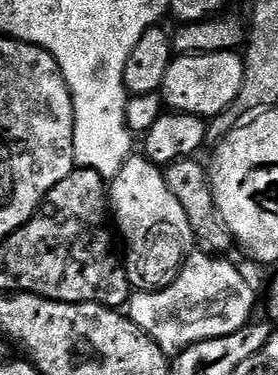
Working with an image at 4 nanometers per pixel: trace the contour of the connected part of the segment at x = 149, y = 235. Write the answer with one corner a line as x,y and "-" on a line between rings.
132,154
121,166
121,170
115,175
109,184
109,208
113,213
113,224
118,235
124,236
121,244
127,247
125,251
125,267
127,277
132,289
136,292
156,292
165,286
172,284
177,278
179,269
183,267
185,251
183,252
183,240
192,239
189,218
185,218
185,206
177,202
173,190
169,190
164,169
160,165
147,159
143,154

